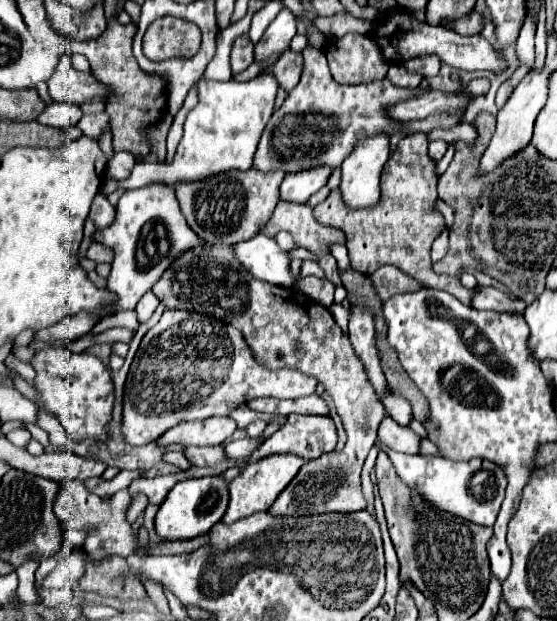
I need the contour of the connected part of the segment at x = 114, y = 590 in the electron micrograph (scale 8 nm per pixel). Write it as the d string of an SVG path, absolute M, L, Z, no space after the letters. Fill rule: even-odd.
M81 546L77 550L83 552L85 556L85 574L77 582L81 590L97 592L97 594L121 598L121 600L129 600L129 598L145 600L147 598L143 584L139 584L137 580L131 580L131 584L127 584L125 588L123 584L115 584L115 572L123 572L123 568L127 568L125 558L113 554L113 556L105 556L103 560L91 560L91 556ZM109 558L111 558L111 566L109 566Z

